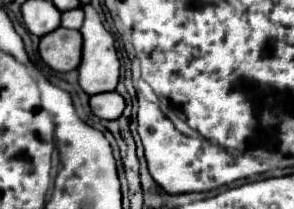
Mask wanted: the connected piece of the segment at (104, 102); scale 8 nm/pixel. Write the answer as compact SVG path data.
M108 91L108 93L98 93L90 97L90 107L92 113L98 115L100 119L118 119L124 111L124 97L116 91Z

